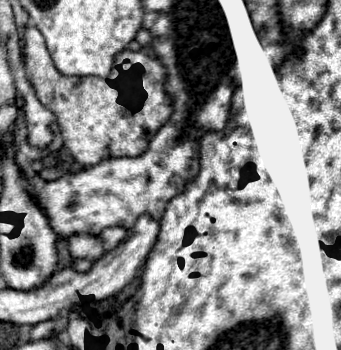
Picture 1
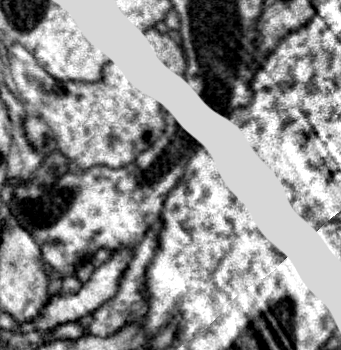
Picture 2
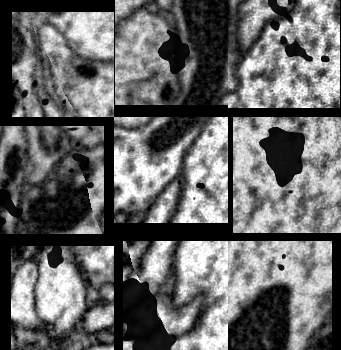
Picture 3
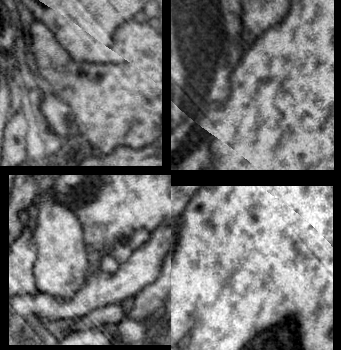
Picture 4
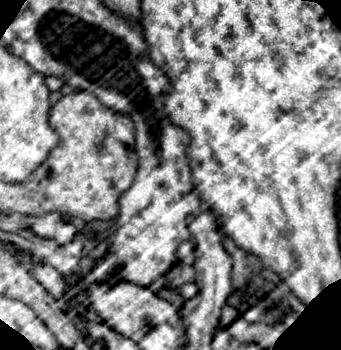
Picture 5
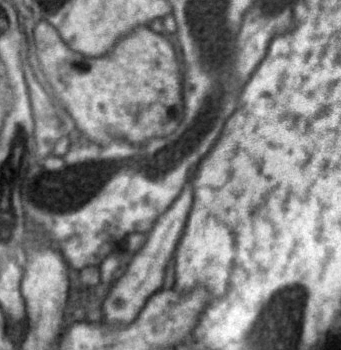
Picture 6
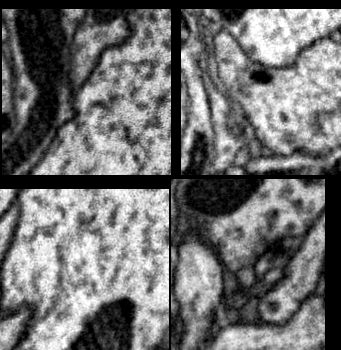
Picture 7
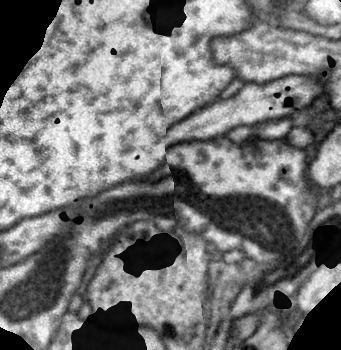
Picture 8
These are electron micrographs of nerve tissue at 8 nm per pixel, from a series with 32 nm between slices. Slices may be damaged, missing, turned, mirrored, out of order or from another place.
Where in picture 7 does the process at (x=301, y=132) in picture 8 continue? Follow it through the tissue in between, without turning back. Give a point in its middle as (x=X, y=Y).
(x=247, y=276)

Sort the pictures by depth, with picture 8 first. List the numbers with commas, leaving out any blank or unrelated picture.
8, 6, 7, 3, 2, 4, 5, 1

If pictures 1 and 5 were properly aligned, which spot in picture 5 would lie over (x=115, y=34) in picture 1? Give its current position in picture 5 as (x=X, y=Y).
(x=34, y=105)

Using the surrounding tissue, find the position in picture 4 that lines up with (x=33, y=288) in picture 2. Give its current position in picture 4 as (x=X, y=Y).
(x=73, y=271)

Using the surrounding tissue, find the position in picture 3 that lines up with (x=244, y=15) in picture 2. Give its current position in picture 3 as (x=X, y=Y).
(x=233, y=0)

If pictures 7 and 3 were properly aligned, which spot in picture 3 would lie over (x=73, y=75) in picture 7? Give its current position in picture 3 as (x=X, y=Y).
(x=235, y=46)

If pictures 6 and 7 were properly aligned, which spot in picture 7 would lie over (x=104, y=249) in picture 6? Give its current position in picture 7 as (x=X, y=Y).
(x=258, y=252)

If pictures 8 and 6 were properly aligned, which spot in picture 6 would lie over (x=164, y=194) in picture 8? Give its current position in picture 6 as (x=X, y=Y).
(x=173, y=165)

